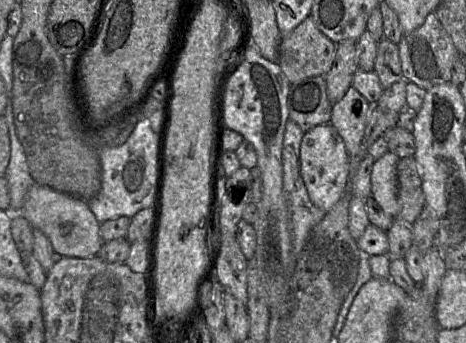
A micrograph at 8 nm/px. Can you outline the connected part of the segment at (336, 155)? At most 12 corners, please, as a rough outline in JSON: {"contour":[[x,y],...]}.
{"contour":[[330,122],[302,131],[310,200],[328,207],[349,183],[349,152]]}

